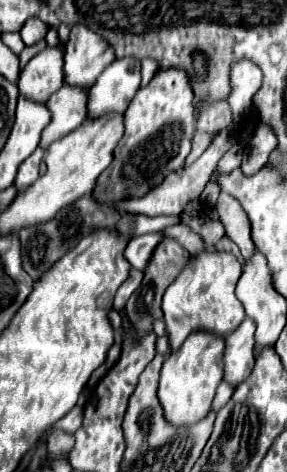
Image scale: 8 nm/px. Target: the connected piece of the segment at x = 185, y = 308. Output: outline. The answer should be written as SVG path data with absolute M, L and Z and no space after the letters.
M210 249L190 259L184 271L166 289L162 301L170 351L178 351L184 339L194 331L210 331L218 337L226 337L242 323L244 307L234 295L234 287L240 279L240 273L242 267L232 253Z

